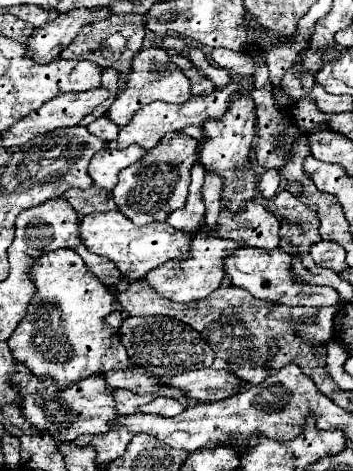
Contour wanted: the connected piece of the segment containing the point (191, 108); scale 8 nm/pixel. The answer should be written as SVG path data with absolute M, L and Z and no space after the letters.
M231 83L227 85L225 89L219 89L219 91L213 91L211 95L207 97L191 97L189 101L181 103L181 105L167 105L165 101L153 101L149 105L145 105L141 111L137 111L133 115L133 119L129 121L129 125L125 125L121 131L119 131L119 139L117 139L117 149L125 149L129 145L141 145L145 151L153 149L165 133L171 133L171 131L177 131L177 129L183 129L185 125L203 125L205 119L213 117L213 119L219 119L225 111L227 111L227 103L231 101L231 97L235 93L241 93L241 85L239 83Z

